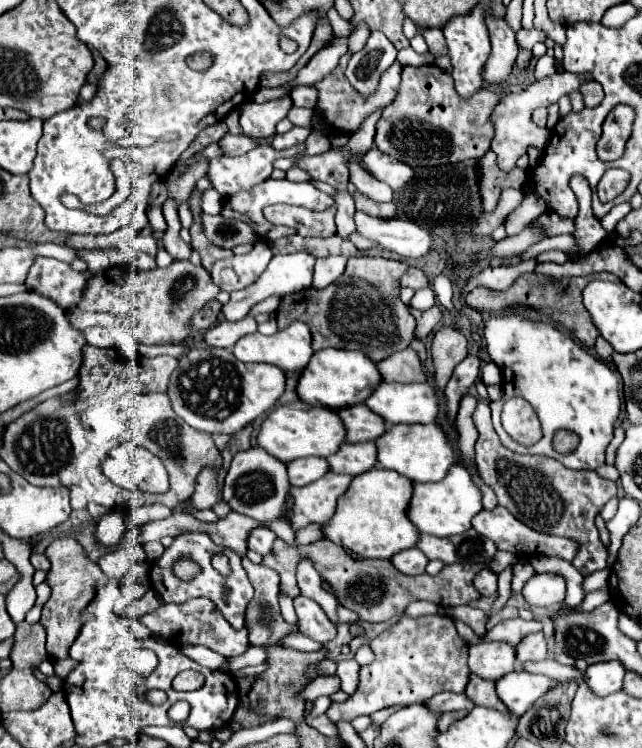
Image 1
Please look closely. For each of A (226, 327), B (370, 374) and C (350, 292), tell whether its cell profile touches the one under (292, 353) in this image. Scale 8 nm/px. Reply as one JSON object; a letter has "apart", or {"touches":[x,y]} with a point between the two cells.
{"A":{"touches":[242,337]},"B":{"touches":[306,365]},"C":{"touches":[310,336]}}

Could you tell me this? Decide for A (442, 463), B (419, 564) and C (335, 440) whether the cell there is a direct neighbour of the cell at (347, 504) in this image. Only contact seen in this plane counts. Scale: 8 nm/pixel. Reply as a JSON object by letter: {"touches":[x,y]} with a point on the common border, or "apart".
{"A":{"touches":[396,472]},"B":{"touches":[401,550]},"C":"apart"}

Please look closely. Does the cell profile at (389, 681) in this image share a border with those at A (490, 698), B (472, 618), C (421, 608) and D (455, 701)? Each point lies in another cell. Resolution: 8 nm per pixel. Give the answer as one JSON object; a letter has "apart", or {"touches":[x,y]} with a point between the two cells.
{"A":{"touches":[467,682]},"B":{"touches":[448,614]},"C":{"touches":[423,615]},"D":{"touches":[444,691]}}

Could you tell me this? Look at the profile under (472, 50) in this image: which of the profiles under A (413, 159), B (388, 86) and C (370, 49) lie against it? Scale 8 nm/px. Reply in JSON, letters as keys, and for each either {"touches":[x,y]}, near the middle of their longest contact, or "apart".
{"A":{"touches":[461,95]},"B":"apart","C":"apart"}

